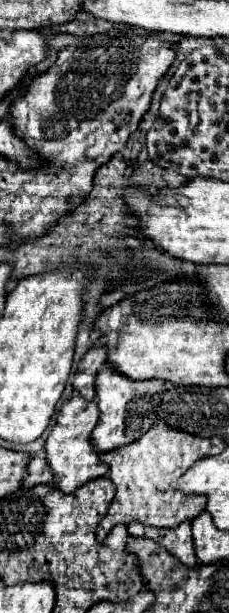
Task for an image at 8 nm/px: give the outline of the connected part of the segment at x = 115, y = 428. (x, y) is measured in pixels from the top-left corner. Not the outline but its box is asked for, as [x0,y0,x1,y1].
[93,364,169,452]

